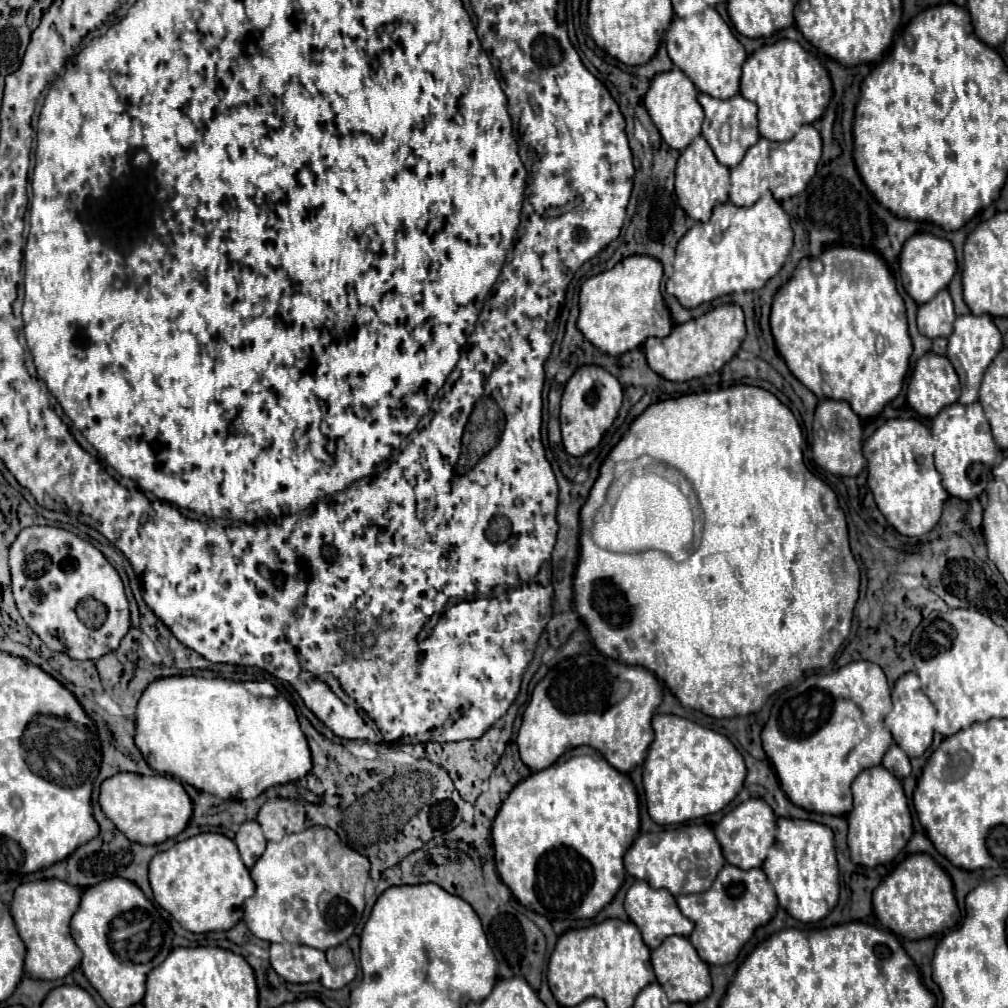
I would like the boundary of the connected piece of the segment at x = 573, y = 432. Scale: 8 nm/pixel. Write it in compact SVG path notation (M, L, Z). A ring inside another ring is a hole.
M584 365L576 369L576 373L568 379L562 393L562 441L570 455L584 455L588 449L596 447L606 433L606 429L614 423L622 405L622 385L620 381L600 365Z

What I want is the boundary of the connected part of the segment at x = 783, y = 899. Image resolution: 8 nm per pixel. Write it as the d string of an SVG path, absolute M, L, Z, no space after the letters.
M778 817L776 825L776 843L768 849L762 871L774 887L780 907L798 921L820 921L832 911L838 899L838 863L832 829L816 821L786 817Z

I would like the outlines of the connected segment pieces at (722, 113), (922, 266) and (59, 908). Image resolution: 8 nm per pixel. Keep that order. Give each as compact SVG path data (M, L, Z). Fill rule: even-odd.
M698 93L698 103L702 105L702 109L706 113L706 119L702 125L702 135L714 149L716 159L726 167L736 167L736 163L740 163L740 159L748 151L748 147L752 147L752 143L756 143L760 139L756 105L748 99L744 99L740 93L730 99L716 99L706 93Z
M916 233L904 243L902 253L900 253L902 285L918 305L932 299L932 295L936 295L936 291L948 287L954 273L956 273L956 255L954 255L954 247L948 239L936 237L932 233Z
M42 879L22 883L14 891L14 899L10 905L12 917L16 921L18 933L26 943L26 973L36 979L62 979L74 967L78 967L82 953L70 937L70 917L74 915L80 903L82 889L72 887L60 879Z

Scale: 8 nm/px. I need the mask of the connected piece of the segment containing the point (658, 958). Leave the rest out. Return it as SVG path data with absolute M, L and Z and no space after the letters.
M672 935L662 941L658 949L652 951L652 967L656 973L658 983L664 987L668 999L672 1001L684 1001L688 1005L704 999L712 991L712 981L708 973L708 963L704 963L698 955L688 937L682 935Z

